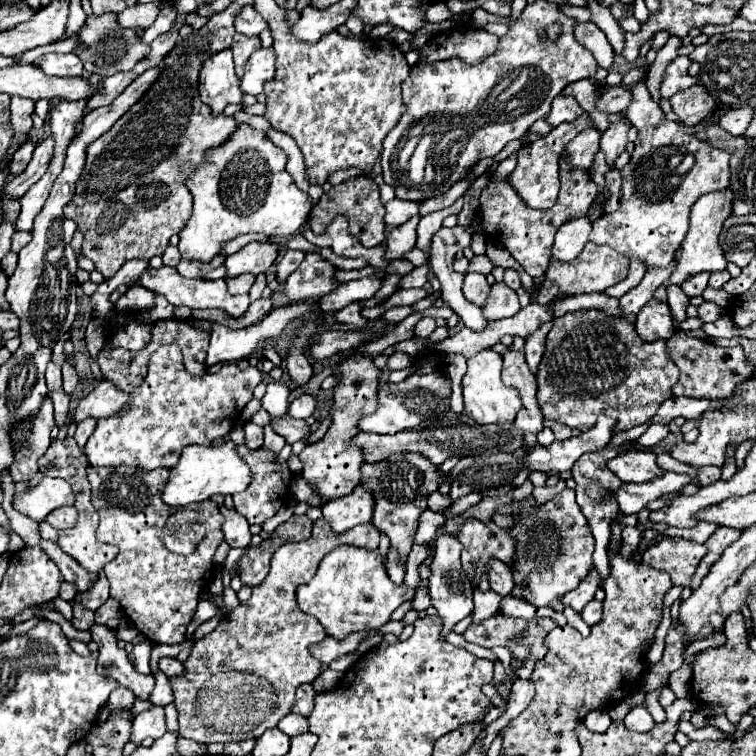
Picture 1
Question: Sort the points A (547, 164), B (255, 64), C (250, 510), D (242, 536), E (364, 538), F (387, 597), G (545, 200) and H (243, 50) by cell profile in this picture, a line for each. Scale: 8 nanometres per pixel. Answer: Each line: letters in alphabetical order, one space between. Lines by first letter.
A G
B
C
D
E
F
H

